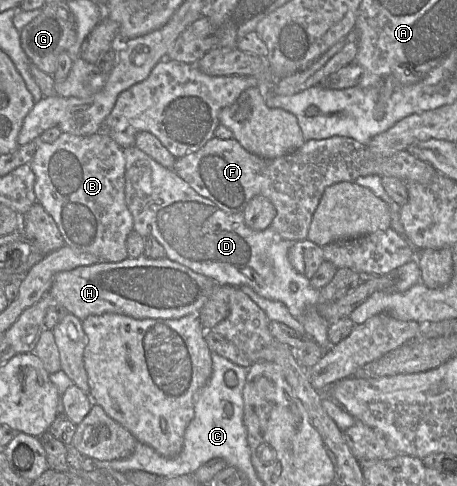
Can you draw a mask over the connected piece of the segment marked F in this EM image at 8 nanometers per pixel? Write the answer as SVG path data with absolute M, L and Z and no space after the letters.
M333 136L323 140L308 140L297 150L275 159L264 159L247 151L235 138L212 137L196 152L176 158L173 170L199 195L211 200L227 213L243 212L248 202L257 195L266 197L276 210L271 227L286 240L295 242L308 239L312 216L320 202L324 190L339 182L355 182L362 176L389 176L405 182L429 183L438 173L430 164L407 152L400 151L392 156L374 155L366 145L344 136Z

